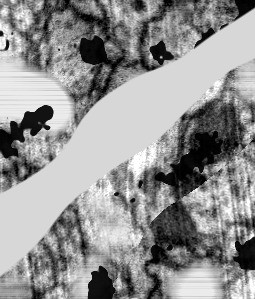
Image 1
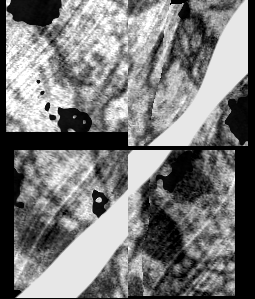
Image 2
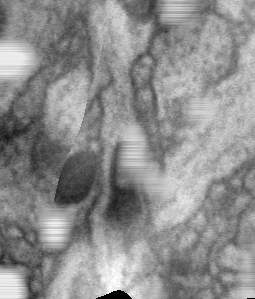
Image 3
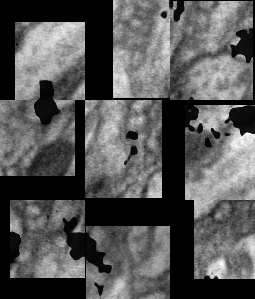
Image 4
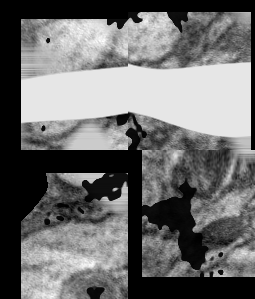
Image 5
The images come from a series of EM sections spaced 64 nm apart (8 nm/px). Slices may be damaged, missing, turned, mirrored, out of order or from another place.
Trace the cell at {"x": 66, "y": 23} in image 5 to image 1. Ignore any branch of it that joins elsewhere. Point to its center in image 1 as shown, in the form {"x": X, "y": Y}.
{"x": 171, "y": 46}

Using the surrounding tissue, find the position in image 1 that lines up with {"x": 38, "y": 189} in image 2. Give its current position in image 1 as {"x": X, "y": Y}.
{"x": 87, "y": 252}

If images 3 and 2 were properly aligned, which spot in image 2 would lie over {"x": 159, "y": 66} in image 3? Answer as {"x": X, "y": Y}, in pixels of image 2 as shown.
{"x": 115, "y": 41}

